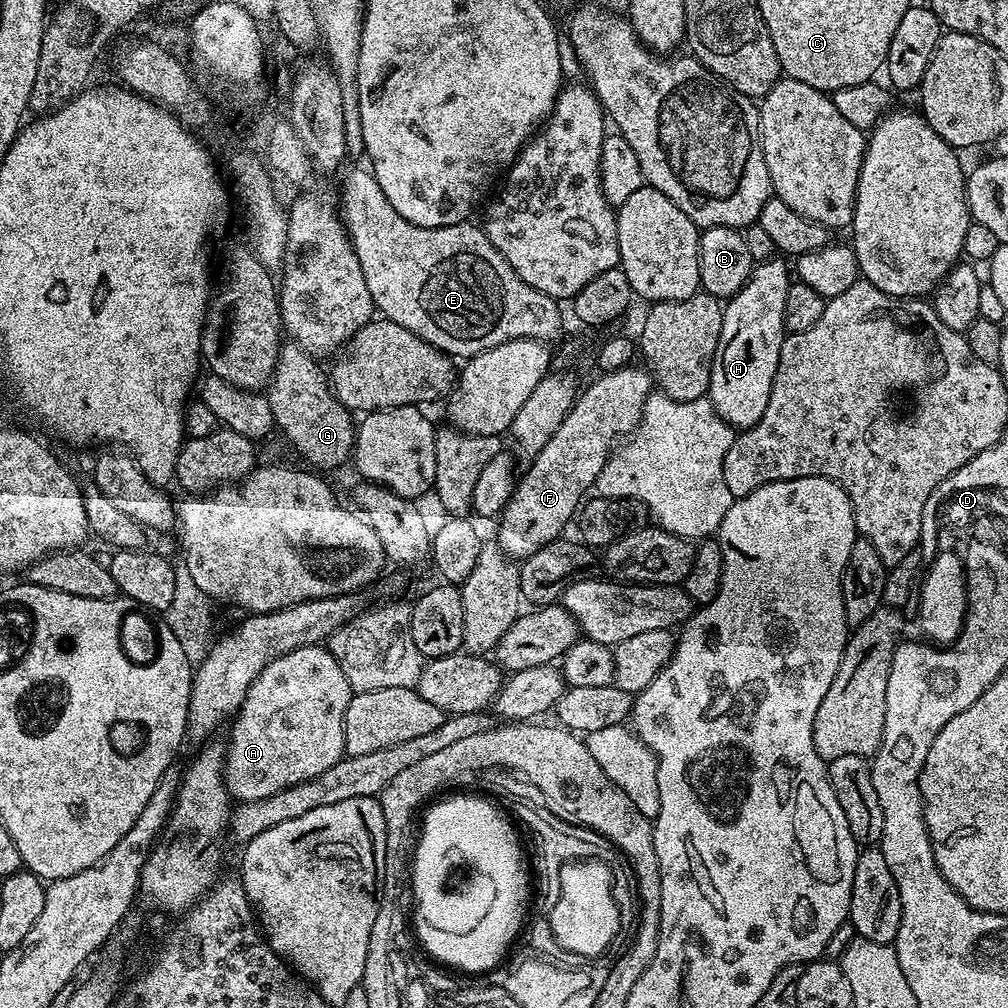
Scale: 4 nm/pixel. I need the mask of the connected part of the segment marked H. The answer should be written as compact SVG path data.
M780 258L759 261L759 263L753 267L752 273L748 275L747 282L738 289L735 294L727 297L726 303L724 304L722 334L718 334L718 350L714 354L714 362L712 363L712 369L710 370L710 386L708 387L706 399L714 406L714 410L717 414L734 430L743 430L750 426L754 426L762 418L762 414L766 414L766 402L770 402L770 390L774 386L774 374L778 370L778 358L780 357L782 342L786 335L784 331L784 307L786 306L786 290L790 283L790 268L789 265L787 268L783 262L785 263L785 261Z

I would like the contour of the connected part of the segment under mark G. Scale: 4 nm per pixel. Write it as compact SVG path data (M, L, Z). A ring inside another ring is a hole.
M281 343L276 369L272 381L268 383L266 395L270 402L275 427L284 431L285 438L313 464L309 464L313 469L340 468L352 459L352 447L356 444L357 421L353 413L349 412L342 402L338 402L338 398L332 393L329 377L325 373L323 376L316 364L319 363L313 357L306 355L296 344Z

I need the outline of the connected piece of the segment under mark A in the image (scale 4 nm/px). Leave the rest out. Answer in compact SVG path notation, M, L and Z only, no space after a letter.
M311 644L290 650L286 655L271 660L249 686L246 698L235 713L232 733L226 739L224 784L233 801L270 798L280 790L326 774L334 762L344 759L344 719L346 706L354 693L346 674L342 674L339 659L333 653L331 656L326 649L327 647Z

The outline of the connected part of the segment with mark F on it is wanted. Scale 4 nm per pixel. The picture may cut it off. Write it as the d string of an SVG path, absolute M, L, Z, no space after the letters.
M636 367L597 375L597 380L577 395L562 426L554 430L554 438L542 446L537 456L531 457L532 465L517 479L512 496L498 517L500 529L494 540L507 556L529 556L565 535L564 527L573 523L585 499L584 491L595 485L596 476L612 455L614 445L640 425L640 415L646 398L654 390L654 381L651 372Z

